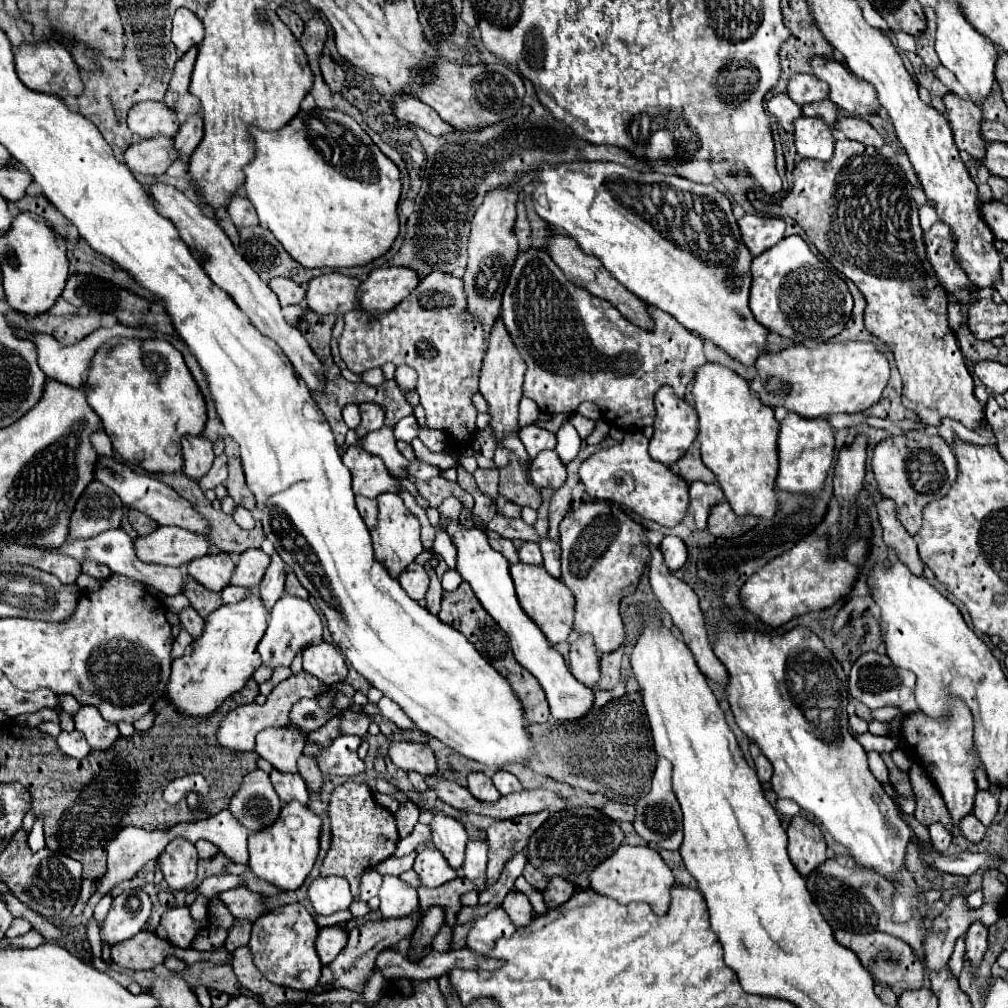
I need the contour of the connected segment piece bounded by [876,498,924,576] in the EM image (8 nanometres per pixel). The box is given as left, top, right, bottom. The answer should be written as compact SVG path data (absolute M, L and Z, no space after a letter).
M882 498L876 502L876 510L878 510L878 520L884 528L884 542L886 546L904 562L910 566L910 570L914 574L922 574L922 560L918 556L916 550L916 542L914 538L902 528L898 516L896 516L896 504L888 498Z

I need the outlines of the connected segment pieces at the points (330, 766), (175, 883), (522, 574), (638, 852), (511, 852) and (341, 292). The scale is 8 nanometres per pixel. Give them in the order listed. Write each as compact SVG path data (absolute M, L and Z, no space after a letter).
M340 736L326 750L320 750L316 746L306 748L306 750L318 760L318 768L322 772L354 776L354 774L364 772L364 762L356 754L358 744L360 744L360 736Z
M184 838L172 840L166 850L160 854L162 872L168 874L168 886L172 890L190 890L194 888L194 874L196 874L196 848L192 842Z
M516 562L510 566L510 574L514 578L516 594L524 612L536 622L536 626L544 632L548 642L556 646L558 642L568 640L572 632L572 618L574 618L574 598L568 586L562 580L550 576L542 566L534 566L534 564Z
M620 844L612 856L608 856L588 874L588 882L588 890L596 894L610 896L620 904L648 902L656 914L664 914L670 904L670 886L674 884L674 876L654 848Z
M548 812L516 816L510 820L494 822L486 834L490 844L490 860L488 860L488 874L486 874L486 888L494 886L502 874L504 864L524 850L528 838L540 828L540 824L548 818Z
M324 274L310 280L306 290L306 304L316 314L346 314L356 308L358 278L344 274Z

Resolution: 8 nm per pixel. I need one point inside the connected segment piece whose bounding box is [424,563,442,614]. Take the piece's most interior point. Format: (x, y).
(434, 593)

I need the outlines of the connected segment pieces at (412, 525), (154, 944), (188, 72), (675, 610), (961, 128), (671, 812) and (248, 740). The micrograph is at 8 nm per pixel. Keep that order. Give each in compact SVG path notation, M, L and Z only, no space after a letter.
M386 492L386 494L380 494L380 498L376 498L376 500L378 500L378 524L370 532L372 542L374 542L374 556L388 568L392 578L398 578L406 570L406 566L412 564L416 560L416 556L424 550L422 542L420 542L420 522L404 506L404 502L398 494Z
M146 930L110 948L112 962L122 968L132 968L132 970L150 970L158 964L164 964L168 956L176 956L186 964L194 964L206 958L220 958L220 962L224 962L228 952L196 952L192 948L188 950L174 948L164 938Z
M192 48L176 62L174 76L170 80L170 86L168 86L168 92L166 92L166 98L164 98L166 106L170 110L174 110L178 116L200 114L200 102L196 102L196 98L192 98L192 94L188 92L196 54L198 54L198 48Z
M648 544L648 548L650 548L650 568L648 568L648 576L650 576L650 586L652 586L652 590L654 590L656 600L664 606L664 610L672 616L674 626L682 632L684 642L686 642L686 646L692 650L692 654L694 654L694 658L696 658L696 664L698 664L698 668L702 670L702 674L704 674L708 680L712 680L714 684L718 684L720 688L726 688L728 682L730 682L730 676L728 676L728 670L724 668L724 664L722 664L722 662L714 656L714 652L712 652L712 646L710 646L708 636L706 636L704 616L702 616L702 610L700 610L700 606L698 606L698 596L694 594L694 590L692 590L686 582L678 580L674 574L670 574L668 566L664 564L664 558L662 558L662 552L660 552L658 546Z
M952 92L944 94L942 102L946 106L946 118L952 128L956 146L980 160L984 156L984 140L980 138L982 110L974 106L974 102Z
M664 758L658 760L654 778L652 778L652 788L650 792L636 802L636 818L634 818L634 830L646 840L652 842L660 848L666 850L678 850L682 842L682 814L680 814L680 804L676 802L676 796L672 794L672 764Z
M300 672L300 674L294 674L290 676L288 680L280 682L270 694L268 694L268 700L264 706L260 704L246 704L246 706L238 706L236 710L228 712L226 718L220 722L218 726L218 732L216 732L216 738L218 738L218 744L226 750L234 750L234 752L252 752L254 750L254 740L256 740L256 734L262 732L264 728L278 728L278 726L286 726L290 724L288 722L288 710L292 708L292 702L296 702L298 698L304 698L304 696L316 696L318 690L326 688L326 684L322 684L318 678L310 676L308 672Z

